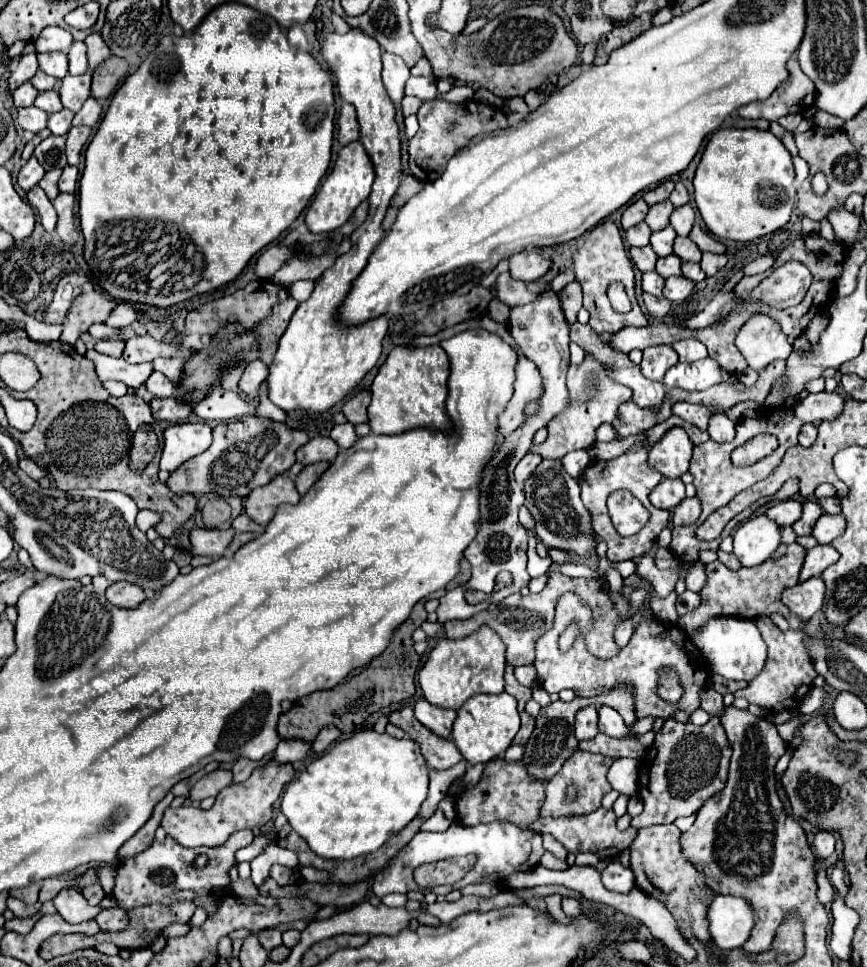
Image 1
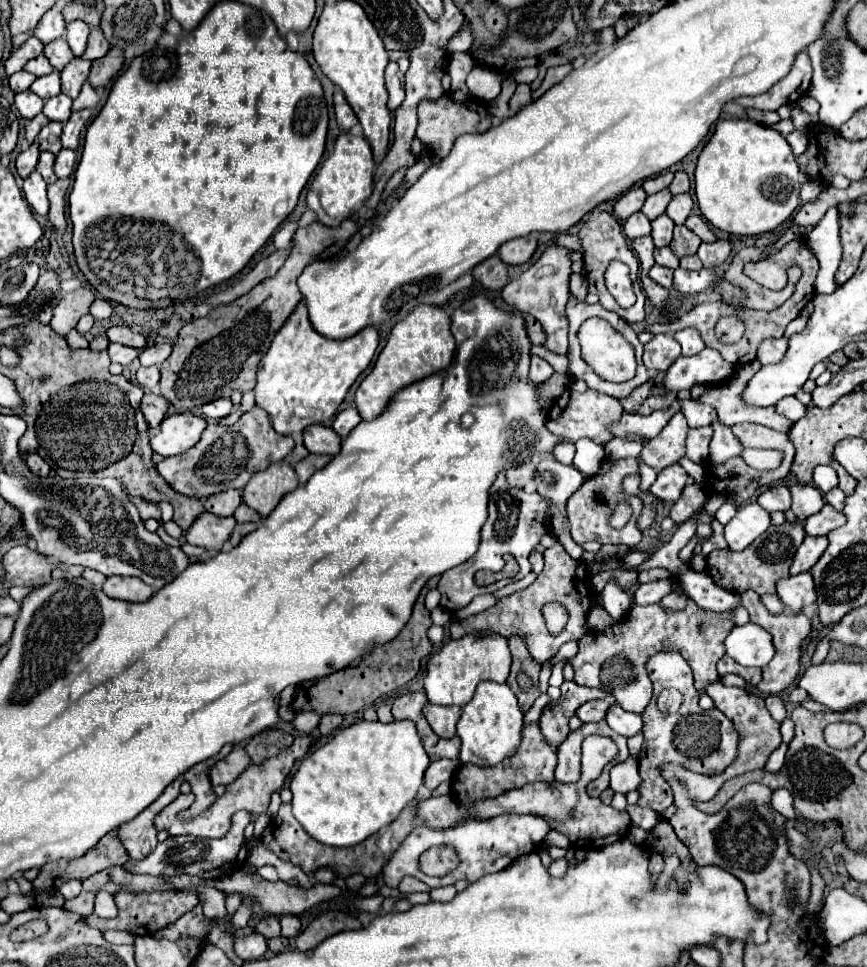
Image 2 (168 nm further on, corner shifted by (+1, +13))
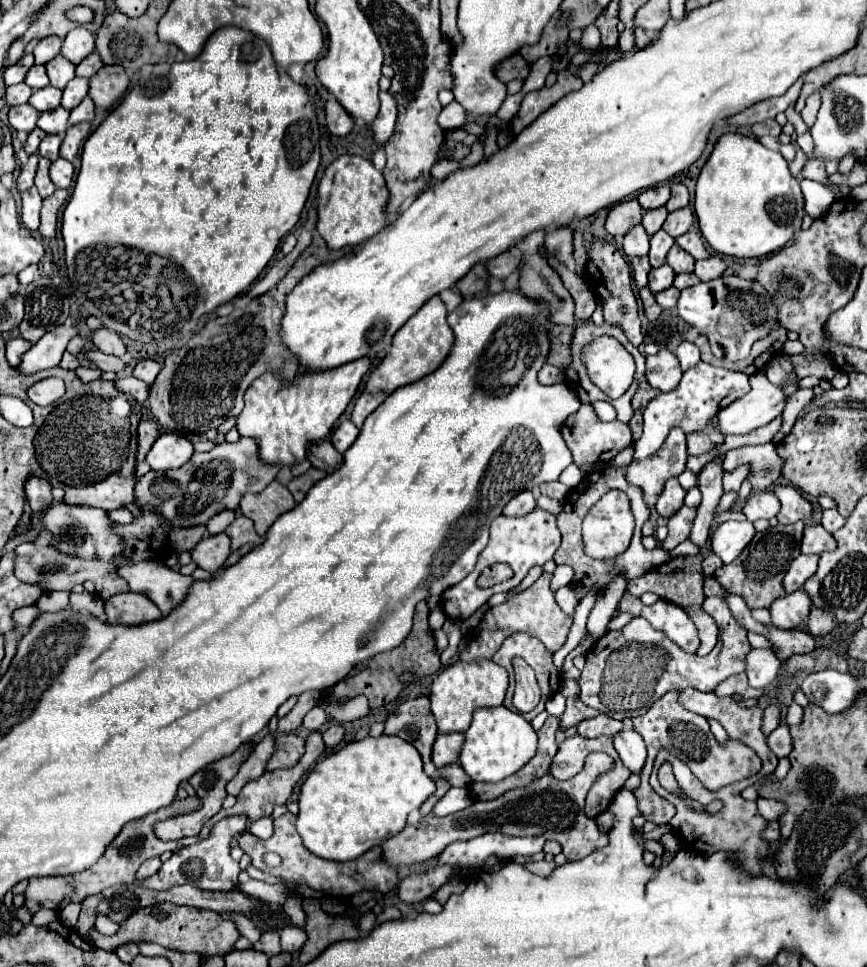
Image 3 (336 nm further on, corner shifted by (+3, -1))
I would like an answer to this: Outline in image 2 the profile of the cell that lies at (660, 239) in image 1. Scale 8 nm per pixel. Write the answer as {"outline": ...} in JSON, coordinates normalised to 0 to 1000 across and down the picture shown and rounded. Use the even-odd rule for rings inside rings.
{"outline":[[[765,221],[765,223],[755,225],[755,228],[751,230],[751,234],[753,234],[751,246],[753,246],[753,252],[755,252],[755,256],[772,254],[772,250],[774,250],[774,244],[776,244],[776,236],[779,236],[776,228],[774,228],[769,221]]]}

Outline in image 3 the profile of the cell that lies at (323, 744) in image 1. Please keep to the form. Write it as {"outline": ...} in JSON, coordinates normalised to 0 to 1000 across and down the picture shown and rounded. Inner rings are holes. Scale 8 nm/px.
{"outline":[[[382,749],[382,751],[377,751],[377,755],[373,757],[373,765],[375,765],[375,771],[377,774],[384,774],[384,771],[389,771],[391,767],[393,767],[393,763],[396,763],[396,751],[393,749]]]}

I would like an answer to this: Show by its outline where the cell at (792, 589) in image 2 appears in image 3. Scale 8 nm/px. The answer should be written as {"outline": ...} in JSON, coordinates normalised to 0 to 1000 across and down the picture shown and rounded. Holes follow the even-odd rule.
{"outline":[[[919,610],[915,614],[908,614],[894,620],[887,631],[889,631],[892,647],[912,651],[912,649],[919,649],[933,637],[935,618],[931,616],[928,610]]]}

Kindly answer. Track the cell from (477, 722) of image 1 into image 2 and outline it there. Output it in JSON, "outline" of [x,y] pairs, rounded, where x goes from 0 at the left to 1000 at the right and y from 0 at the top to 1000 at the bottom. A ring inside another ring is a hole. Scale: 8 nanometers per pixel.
{"outline":[[[555,705],[548,714],[546,724],[539,730],[534,730],[534,738],[527,749],[527,761],[534,767],[529,786],[534,790],[573,792],[576,788],[589,784],[596,778],[603,763],[601,757],[603,757],[603,736],[589,711],[585,707]]]}

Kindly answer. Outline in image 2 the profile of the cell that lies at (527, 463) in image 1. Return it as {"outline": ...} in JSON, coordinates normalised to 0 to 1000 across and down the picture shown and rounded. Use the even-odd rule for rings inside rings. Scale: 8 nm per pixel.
{"outline":[[[608,478],[603,482],[596,482],[596,484],[589,484],[587,490],[585,490],[585,498],[587,503],[594,503],[594,505],[606,505],[617,492],[617,480],[615,478]]]}

